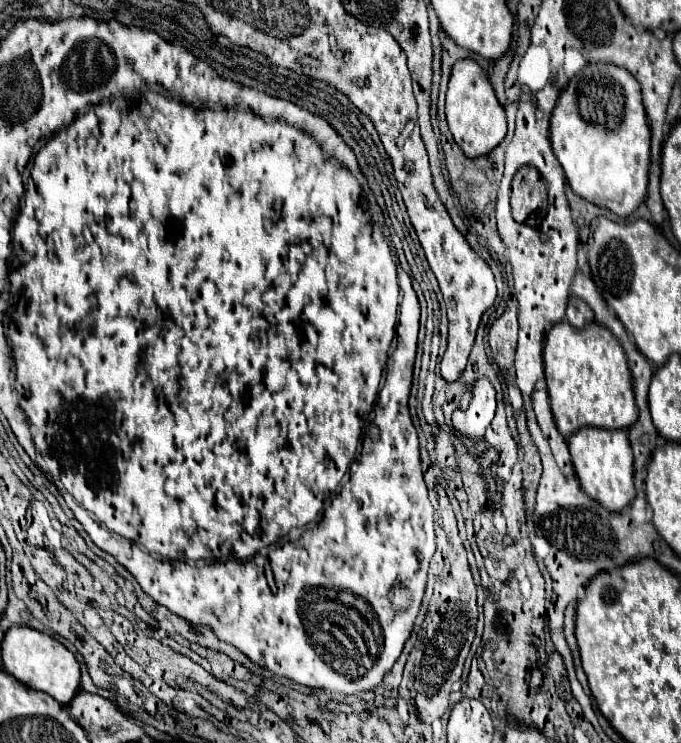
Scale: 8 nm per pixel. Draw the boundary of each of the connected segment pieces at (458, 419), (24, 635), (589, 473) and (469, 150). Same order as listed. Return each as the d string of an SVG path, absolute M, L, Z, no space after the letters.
M479 380L473 388L469 410L455 410L452 414L452 426L461 438L473 442L485 440L485 432L491 426L495 416L495 390L489 380Z
M13 626L9 628L9 632L3 638L1 644L1 652L3 652L3 668L13 674L21 684L33 688L33 690L41 690L47 692L49 696L53 696L59 704L69 704L73 700L73 696L79 690L79 664L75 660L75 656L55 638L37 632L29 626Z
M585 426L569 438L569 452L575 476L583 492L609 508L609 512L621 512L633 498L633 452L629 446L627 430L607 430Z
M459 60L449 76L447 98L445 98L445 114L449 130L457 142L457 146L469 158L481 158L489 154L507 134L505 110L501 108L487 74L475 60Z

